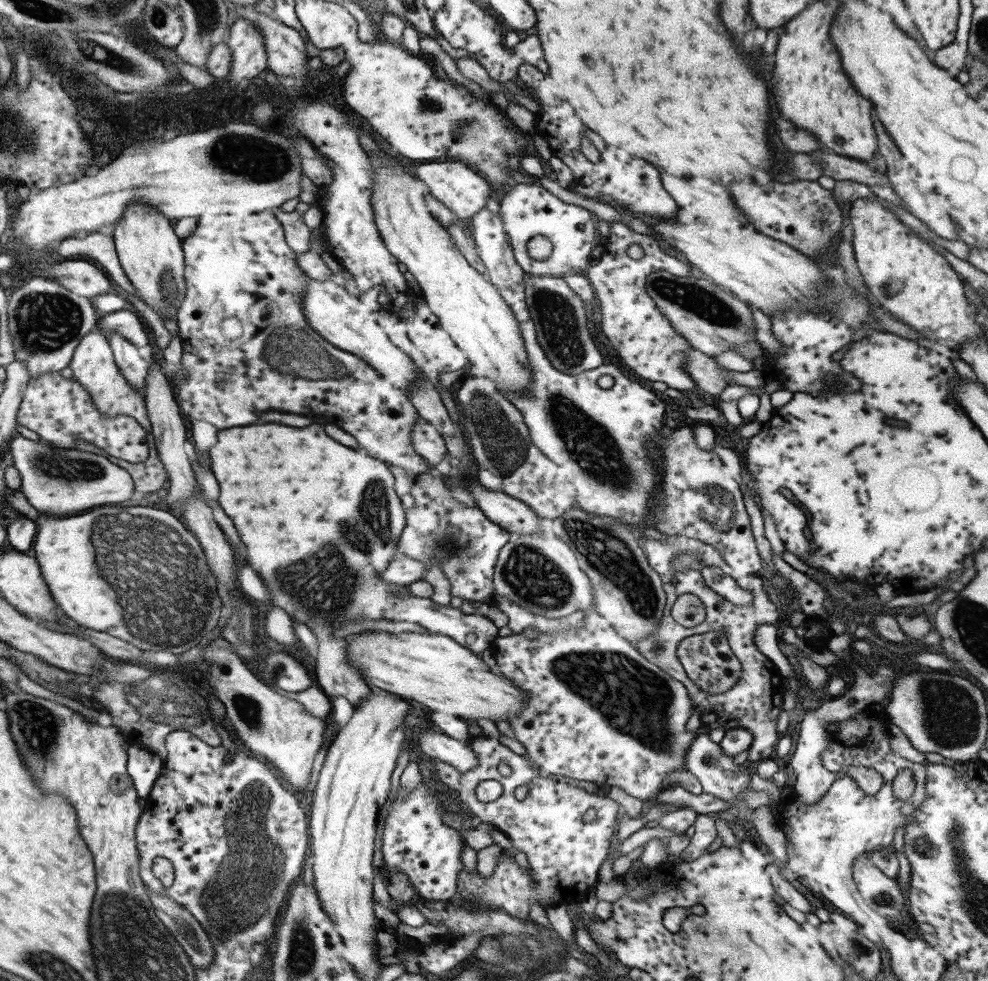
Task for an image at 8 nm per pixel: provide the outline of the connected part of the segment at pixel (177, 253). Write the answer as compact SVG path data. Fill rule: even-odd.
M136 201L136 203L126 205L126 211L124 211L119 223L115 225L113 236L120 264L125 270L124 276L129 278L126 281L131 282L137 296L162 317L176 316L186 294L183 240L176 236L173 223L174 220L166 218L156 209L150 208L150 205Z

